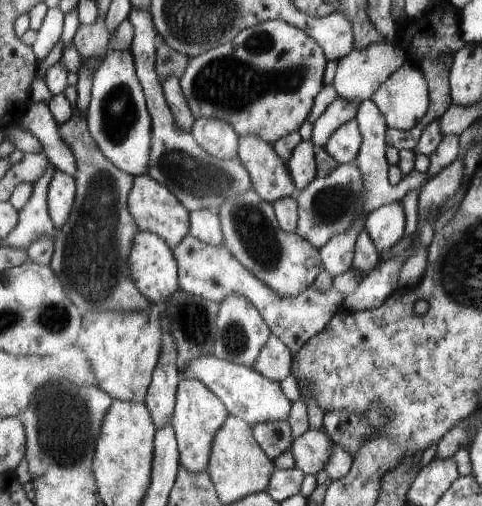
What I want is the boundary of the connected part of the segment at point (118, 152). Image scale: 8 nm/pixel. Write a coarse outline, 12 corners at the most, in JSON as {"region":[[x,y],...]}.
{"region":[[130,52],[92,76],[85,123],[99,151],[147,175],[151,117]]}

